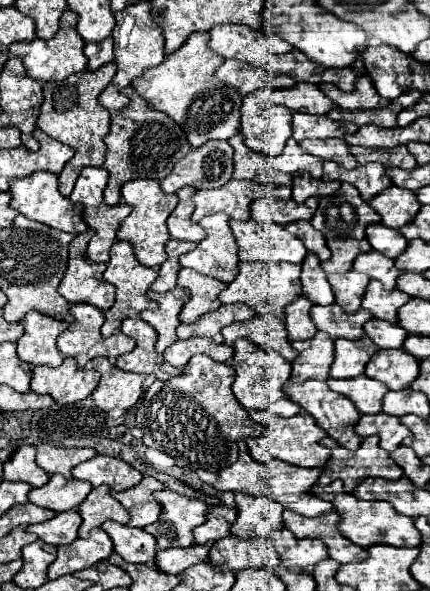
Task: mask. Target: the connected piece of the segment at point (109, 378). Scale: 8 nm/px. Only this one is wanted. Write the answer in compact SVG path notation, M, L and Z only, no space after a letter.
M106 357L92 359L92 365L102 375L98 387L92 393L94 403L102 411L110 411L114 407L130 409L140 399L140 395L142 395L142 381L144 381L142 375L120 371Z

